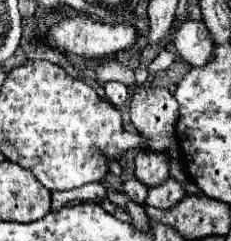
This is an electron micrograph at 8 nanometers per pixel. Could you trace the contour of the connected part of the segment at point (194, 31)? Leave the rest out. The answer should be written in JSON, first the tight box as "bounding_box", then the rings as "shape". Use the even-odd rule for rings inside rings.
{"bounding_box":[174,21,212,67],"shape":[[[182,21],[176,29],[174,45],[178,55],[194,67],[204,65],[212,57],[212,39],[202,21]]]}

